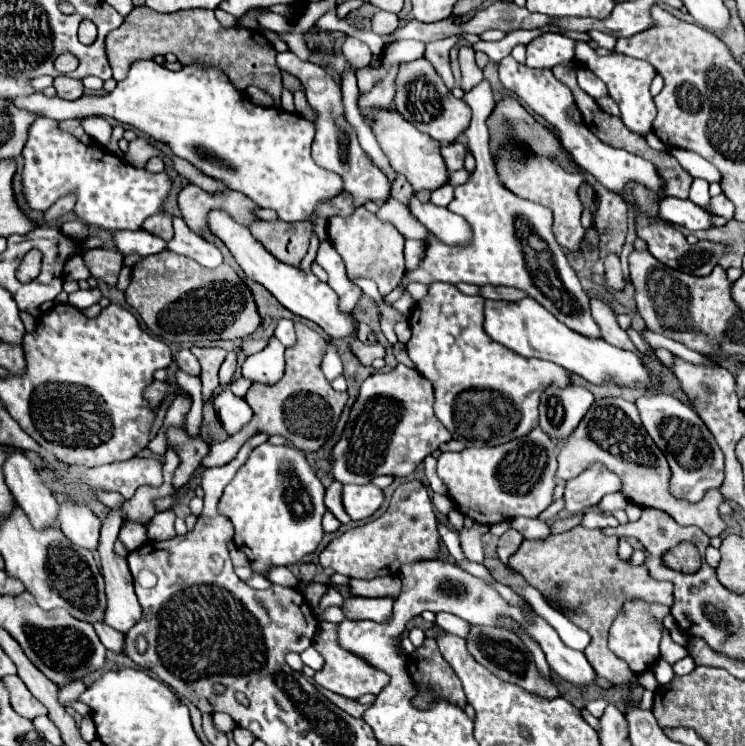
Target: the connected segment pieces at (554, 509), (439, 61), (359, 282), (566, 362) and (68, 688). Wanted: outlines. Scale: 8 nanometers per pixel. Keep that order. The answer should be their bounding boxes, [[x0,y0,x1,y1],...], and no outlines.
[[538,482,564,520],[426,38,458,88],[352,278,380,300],[484,298,650,390],[58,680,84,704]]

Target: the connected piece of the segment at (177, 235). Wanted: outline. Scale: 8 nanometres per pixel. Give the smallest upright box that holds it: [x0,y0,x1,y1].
[168,218,222,268]

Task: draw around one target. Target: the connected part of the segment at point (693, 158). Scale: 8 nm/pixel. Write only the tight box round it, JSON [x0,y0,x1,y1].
[672,150,722,182]

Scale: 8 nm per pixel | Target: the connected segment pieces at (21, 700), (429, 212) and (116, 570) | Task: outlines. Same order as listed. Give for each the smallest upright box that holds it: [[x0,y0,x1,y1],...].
[[2,676,48,720],[408,196,472,244],[98,510,142,634]]

